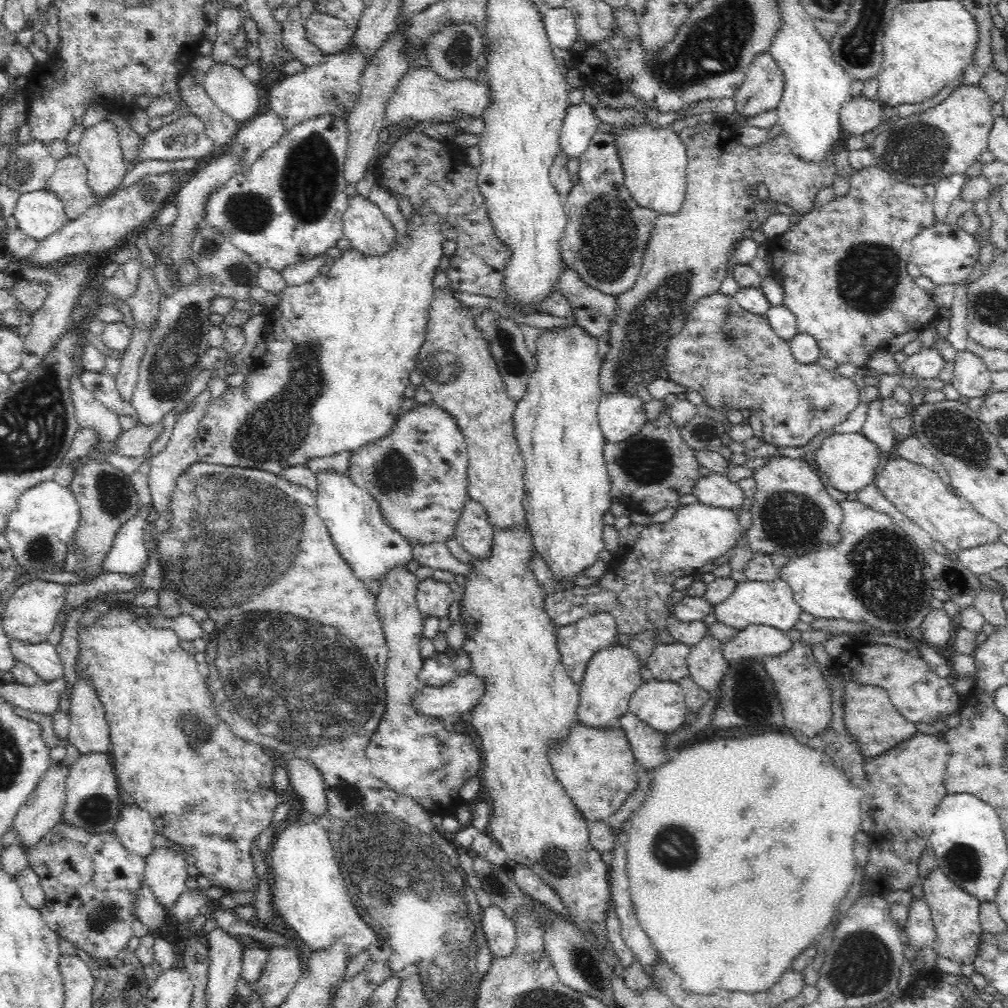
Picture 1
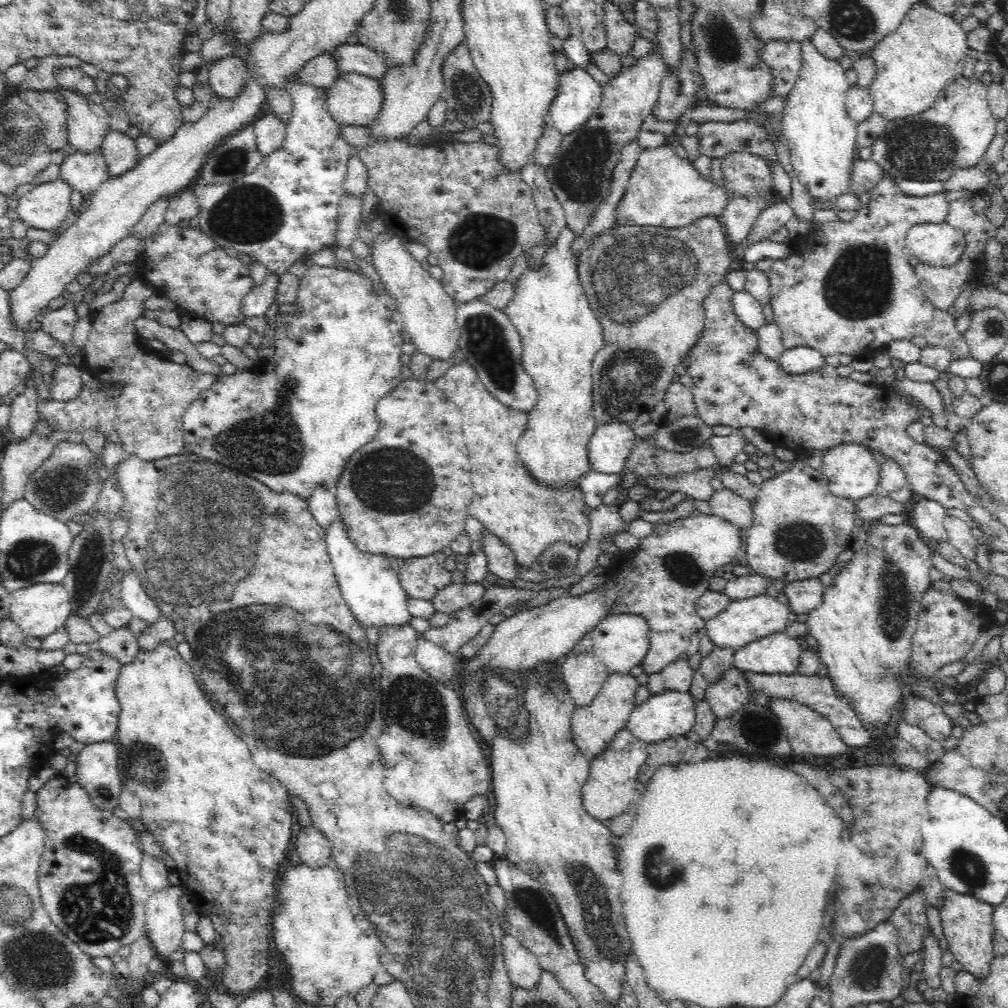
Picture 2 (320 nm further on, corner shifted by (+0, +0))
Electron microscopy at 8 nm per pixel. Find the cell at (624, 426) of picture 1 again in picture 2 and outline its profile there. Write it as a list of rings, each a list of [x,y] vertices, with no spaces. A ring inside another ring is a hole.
[[[614,421],[598,425],[587,446],[591,470],[602,474],[622,474],[637,439],[629,424]]]

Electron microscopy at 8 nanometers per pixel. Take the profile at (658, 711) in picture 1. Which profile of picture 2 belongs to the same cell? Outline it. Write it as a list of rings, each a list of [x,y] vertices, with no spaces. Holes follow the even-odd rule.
[[[664,692],[651,696],[644,704],[635,706],[630,713],[627,729],[637,738],[644,742],[657,743],[670,737],[682,736],[694,726],[696,722],[695,701],[689,692]]]

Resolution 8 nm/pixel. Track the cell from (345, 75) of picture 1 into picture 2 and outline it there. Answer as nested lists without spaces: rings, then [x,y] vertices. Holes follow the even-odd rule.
[[[267,115],[253,121],[252,129],[256,135],[257,150],[263,157],[270,156],[282,146],[286,125],[276,119],[276,115]]]

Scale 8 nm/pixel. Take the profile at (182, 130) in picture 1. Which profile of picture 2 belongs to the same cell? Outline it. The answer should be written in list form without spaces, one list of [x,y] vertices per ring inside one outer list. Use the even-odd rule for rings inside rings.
[[[109,126],[106,135],[102,136],[102,155],[106,158],[110,177],[120,177],[138,164],[136,142],[129,135]]]

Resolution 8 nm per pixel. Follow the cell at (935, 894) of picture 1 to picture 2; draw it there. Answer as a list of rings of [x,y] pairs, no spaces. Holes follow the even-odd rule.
[[[945,889],[942,910],[939,910],[942,928],[954,960],[962,964],[963,970],[982,979],[989,975],[993,951],[993,913],[995,908],[970,895]]]

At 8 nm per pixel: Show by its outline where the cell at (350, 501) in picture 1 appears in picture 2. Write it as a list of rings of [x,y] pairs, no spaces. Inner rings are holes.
[[[340,516],[325,530],[325,541],[333,571],[335,572],[338,586],[342,588],[342,596],[346,596],[346,604],[350,604],[350,612],[358,616],[357,621],[366,630],[372,626],[376,629],[390,625],[391,628],[402,628],[409,624],[412,615],[407,609],[407,592],[401,587],[399,581],[398,558],[380,553],[363,553],[356,548]]]

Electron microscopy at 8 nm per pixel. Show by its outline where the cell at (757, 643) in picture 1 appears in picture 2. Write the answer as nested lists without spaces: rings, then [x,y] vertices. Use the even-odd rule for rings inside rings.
[[[780,632],[735,652],[733,667],[750,673],[793,675],[798,673],[802,652],[795,638]]]

